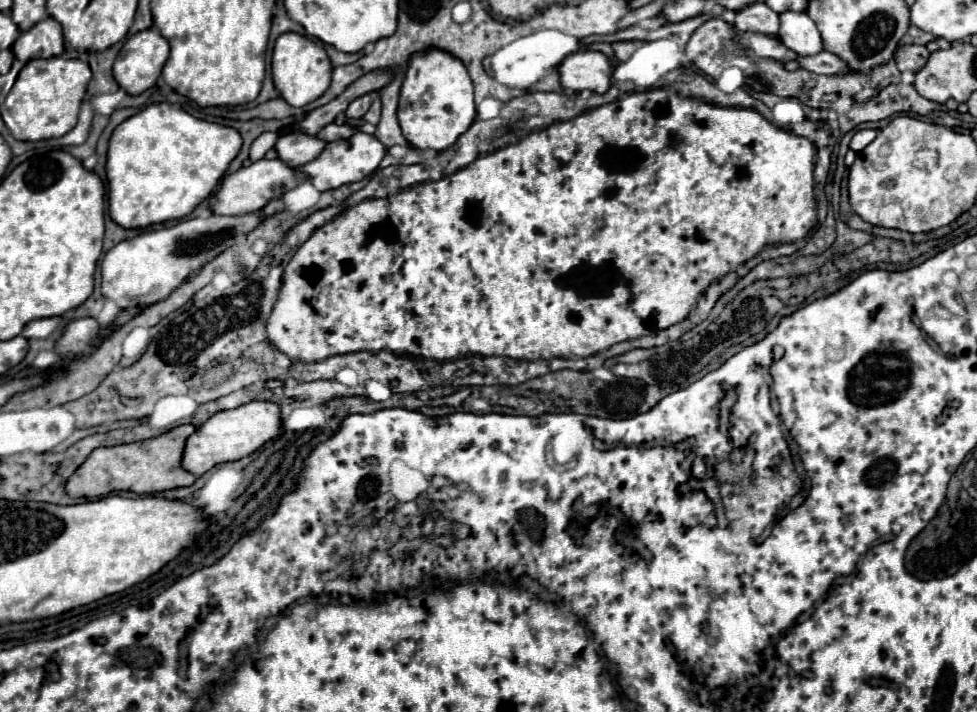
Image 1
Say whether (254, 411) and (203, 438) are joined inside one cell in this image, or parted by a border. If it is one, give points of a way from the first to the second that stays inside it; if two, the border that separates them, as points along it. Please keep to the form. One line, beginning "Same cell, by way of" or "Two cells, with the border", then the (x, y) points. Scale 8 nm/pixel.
Same cell, by way of (219, 436)

